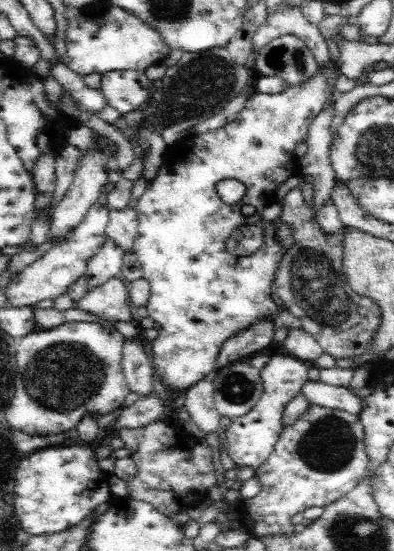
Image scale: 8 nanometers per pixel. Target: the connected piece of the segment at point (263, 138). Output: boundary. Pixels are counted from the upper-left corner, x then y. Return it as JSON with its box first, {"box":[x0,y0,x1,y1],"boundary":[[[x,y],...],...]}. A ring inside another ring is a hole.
{"box":[132,58,340,392],"boundary":[[[331,58],[324,64],[317,64],[315,71],[311,74],[310,78],[305,78],[302,82],[297,85],[289,85],[287,89],[280,91],[278,94],[262,94],[258,91],[256,94],[251,94],[245,102],[243,109],[239,111],[235,121],[223,125],[221,129],[213,131],[213,133],[203,133],[203,135],[187,136],[183,137],[180,141],[175,143],[173,149],[167,148],[163,153],[163,164],[159,167],[157,176],[155,179],[150,181],[147,185],[147,189],[143,196],[138,199],[139,203],[136,207],[136,213],[138,214],[138,235],[133,245],[132,253],[134,253],[140,261],[142,267],[143,278],[149,282],[151,289],[151,295],[146,306],[148,316],[157,323],[159,327],[158,336],[153,342],[153,361],[154,363],[154,375],[159,375],[163,380],[163,383],[167,384],[167,389],[171,392],[187,391],[192,385],[195,385],[197,381],[205,379],[205,377],[216,370],[216,359],[221,347],[221,344],[225,343],[232,335],[236,332],[245,329],[250,326],[253,321],[258,320],[260,317],[275,319],[277,315],[277,305],[273,303],[271,299],[271,290],[273,289],[273,283],[275,279],[275,272],[279,267],[280,261],[282,260],[282,248],[278,244],[278,237],[273,234],[273,227],[269,223],[263,223],[259,216],[265,207],[268,206],[269,202],[275,198],[275,191],[278,187],[285,182],[289,177],[301,173],[301,166],[299,166],[299,160],[293,152],[295,144],[303,141],[306,133],[308,132],[310,123],[321,113],[325,106],[325,101],[334,95],[336,91],[334,86],[339,79],[340,72],[339,63],[335,59]],[[225,179],[233,179],[242,183],[245,186],[245,195],[241,197],[241,200],[234,205],[225,204],[219,193],[217,192],[217,183]],[[251,205],[255,209],[253,217],[246,217],[242,213],[243,207]],[[244,226],[255,226],[259,228],[261,232],[261,241],[259,249],[255,250],[249,256],[236,256],[235,254],[229,253],[229,250],[225,248],[225,242],[232,234],[241,227]]]}

